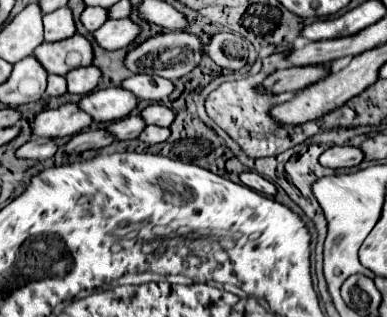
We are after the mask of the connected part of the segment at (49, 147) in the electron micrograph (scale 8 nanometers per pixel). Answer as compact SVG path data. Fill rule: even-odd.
M41 137L41 139L31 139L23 147L19 147L17 157L23 157L23 159L49 159L57 153L57 149L59 147L53 139Z

